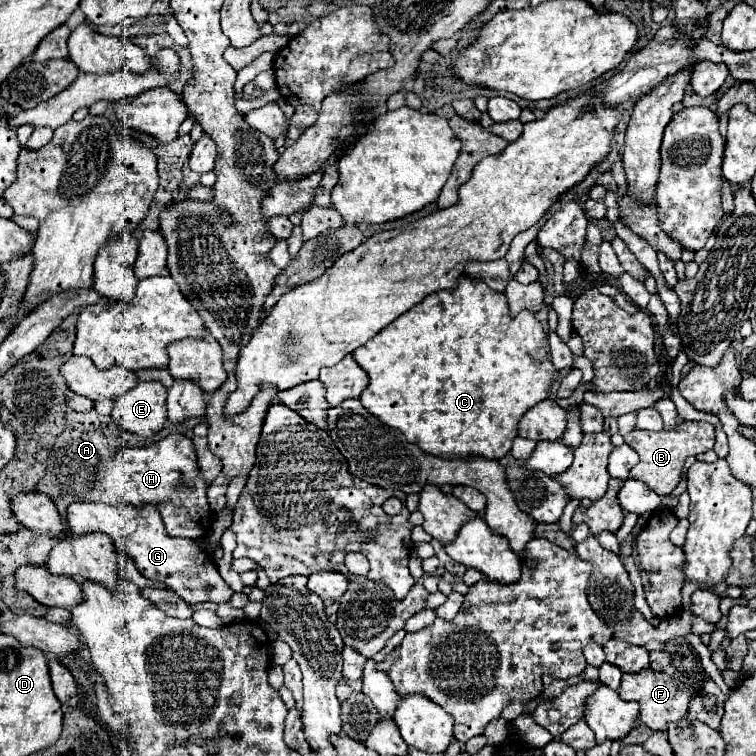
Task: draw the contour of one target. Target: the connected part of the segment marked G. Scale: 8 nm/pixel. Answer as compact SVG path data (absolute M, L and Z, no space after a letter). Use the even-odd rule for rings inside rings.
M72 503L68 507L68 529L76 535L88 535L88 533L104 533L108 535L114 545L128 553L138 571L152 581L160 581L166 587L170 587L178 597L182 597L188 605L212 601L212 603L228 603L234 591L226 585L226 581L220 577L216 563L210 555L206 555L204 549L192 539L182 537L170 537L164 529L162 517L148 505L146 509L136 509L132 505L126 507L114 507L106 503ZM208 561L208 565L206 565Z

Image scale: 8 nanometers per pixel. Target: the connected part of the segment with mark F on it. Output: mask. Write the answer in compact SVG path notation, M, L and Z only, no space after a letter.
M692 649L688 655L680 653L680 665L672 665L672 669L664 669L662 673L654 673L650 667L640 673L622 673L622 685L618 693L624 701L640 703L640 721L644 725L654 731L664 731L670 721L680 721L686 717L688 705L704 681L706 673L702 669L698 653Z

